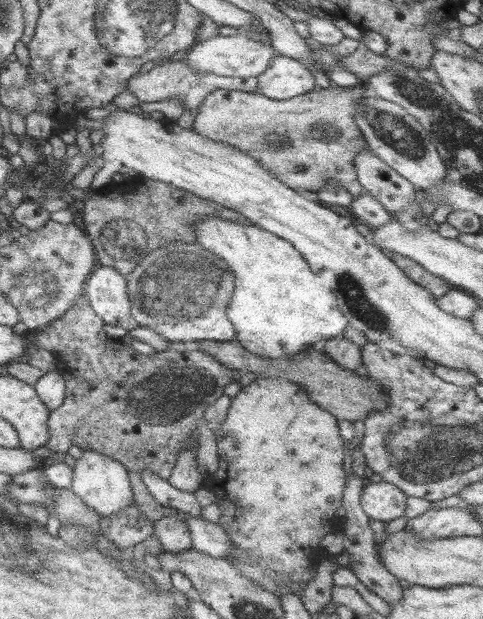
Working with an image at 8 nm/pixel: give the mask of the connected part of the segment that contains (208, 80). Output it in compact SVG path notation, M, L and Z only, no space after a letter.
M186 58L178 61L168 60L147 72L130 77L128 84L126 84L127 89L140 102L154 103L172 99L180 100L183 107L194 116L199 112L200 104L216 90L237 90L246 93L257 93L258 91L256 78L241 79L216 75L212 72L193 72Z

